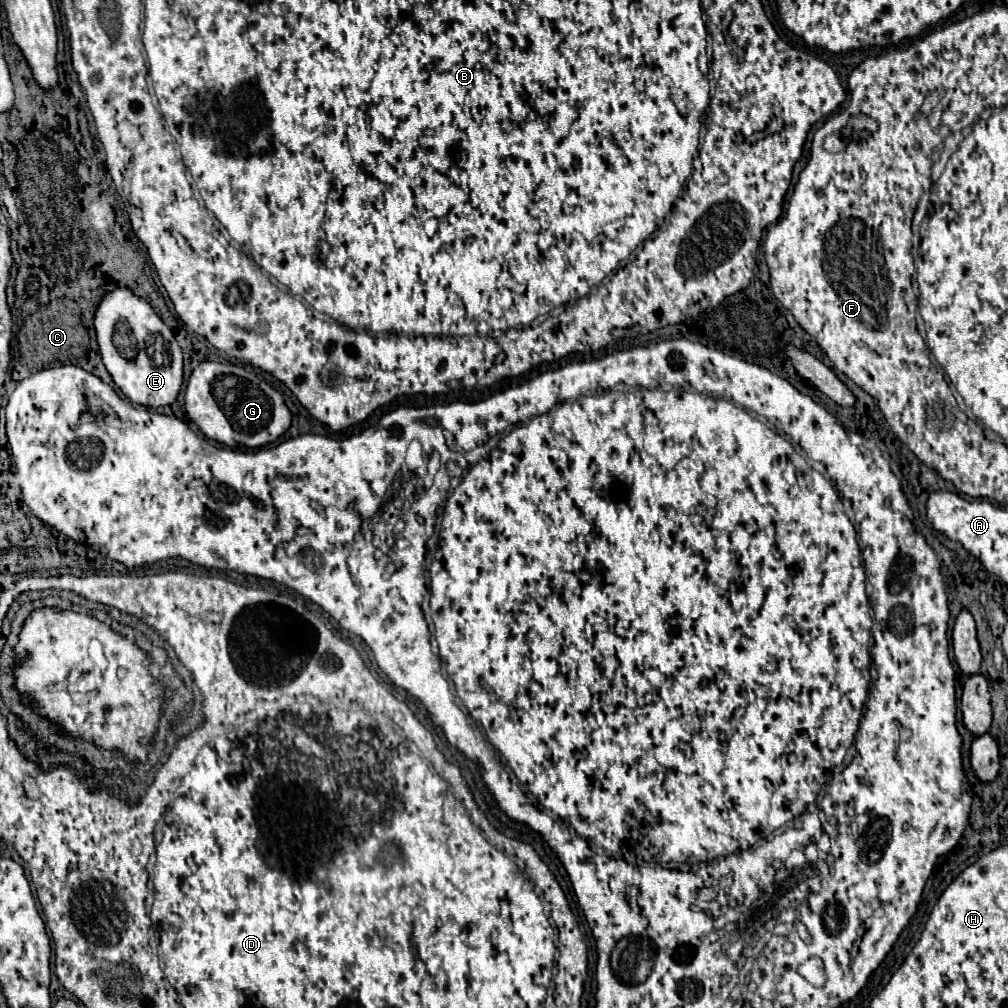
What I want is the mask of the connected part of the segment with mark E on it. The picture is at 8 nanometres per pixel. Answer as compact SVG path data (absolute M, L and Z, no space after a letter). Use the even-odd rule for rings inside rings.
M118 286L116 290L104 294L100 306L96 306L94 312L94 330L104 366L130 402L158 408L176 400L182 388L182 350L174 338L174 332L162 322L162 318L144 298L132 294L128 286ZM118 322L126 322L128 330L132 332L136 346L132 358L124 356L124 352L114 346L114 332Z

